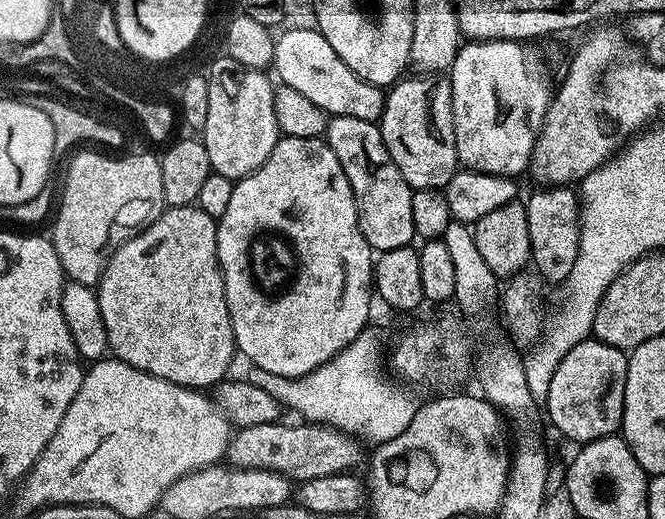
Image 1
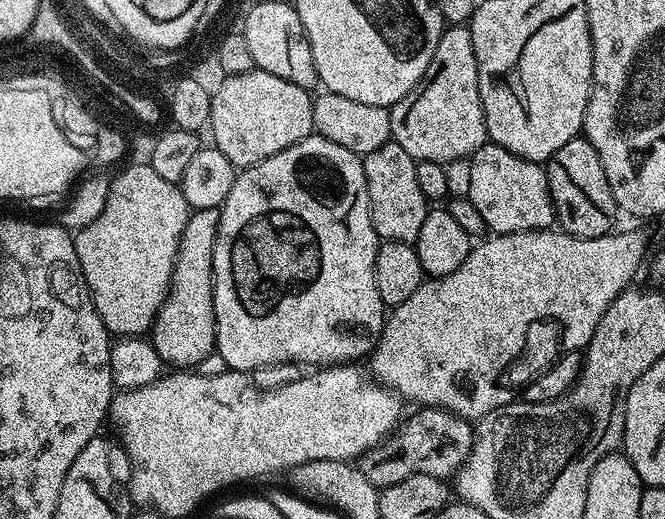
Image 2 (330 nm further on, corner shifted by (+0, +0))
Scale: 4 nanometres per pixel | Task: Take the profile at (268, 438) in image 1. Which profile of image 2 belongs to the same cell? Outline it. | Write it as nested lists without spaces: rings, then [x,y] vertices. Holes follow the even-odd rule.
[[[424,406],[416,410],[416,413],[407,420],[408,417],[392,435],[359,457],[358,466],[362,470],[362,474],[366,474],[366,478],[370,478],[370,482],[377,490],[394,486],[394,482],[402,482],[414,474],[430,474],[441,478],[455,477],[472,452],[474,428],[462,416],[455,416],[453,412],[445,412],[443,408]]]

